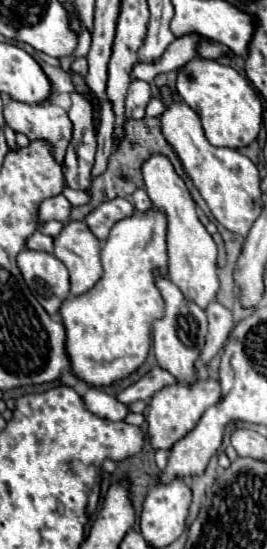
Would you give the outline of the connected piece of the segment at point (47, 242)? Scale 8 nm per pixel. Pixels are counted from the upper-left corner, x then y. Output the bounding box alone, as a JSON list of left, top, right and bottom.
[27,230,53,252]

